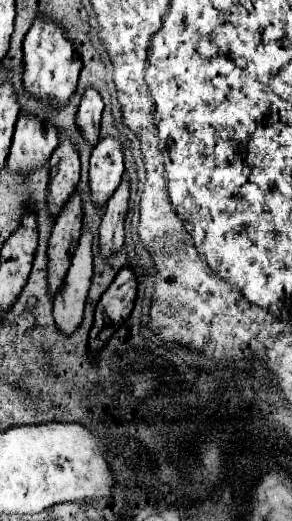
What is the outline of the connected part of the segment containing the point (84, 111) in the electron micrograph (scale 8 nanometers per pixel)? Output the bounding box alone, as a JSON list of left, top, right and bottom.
[78,87,104,145]

